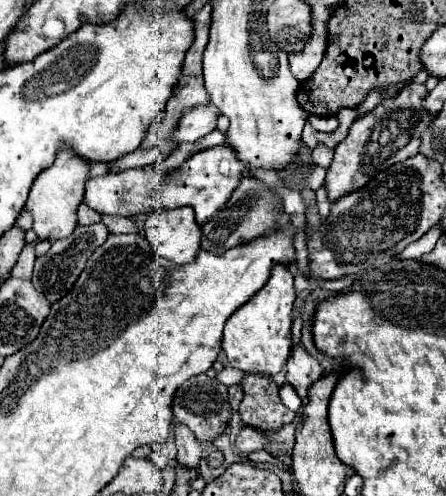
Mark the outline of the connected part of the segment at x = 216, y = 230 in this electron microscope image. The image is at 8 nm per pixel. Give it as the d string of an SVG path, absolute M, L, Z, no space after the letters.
M245 176L241 180L241 184L235 188L229 202L225 204L225 208L219 210L215 214L215 218L211 218L207 224L203 224L201 248L207 252L213 252L213 254L219 254L221 250L227 250L237 244L249 242L257 236L263 236L263 234L283 226L287 220L289 220L289 216L285 216L285 212L283 212L279 194L273 188L267 188L267 184L263 180Z

